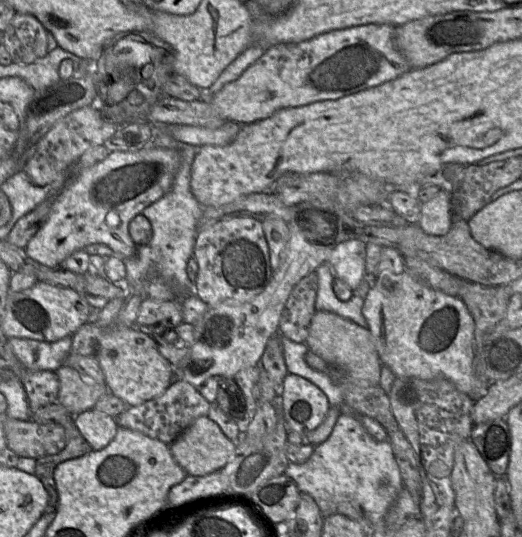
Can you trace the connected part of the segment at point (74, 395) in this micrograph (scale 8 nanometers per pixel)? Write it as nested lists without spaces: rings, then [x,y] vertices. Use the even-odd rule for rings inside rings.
[[[66,364],[57,369],[56,375],[59,380],[57,401],[72,416],[91,410],[98,399],[109,392],[106,383],[100,384],[85,379]]]

